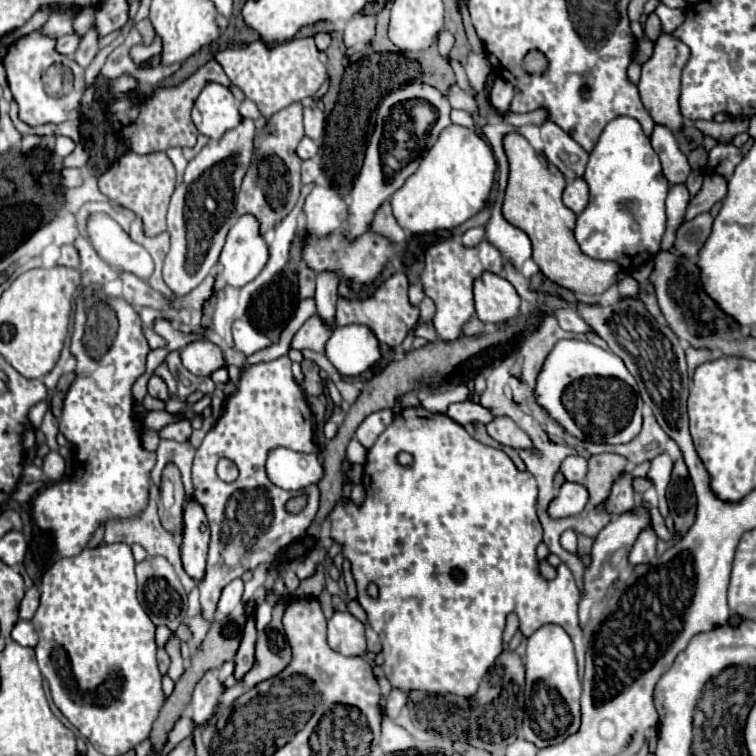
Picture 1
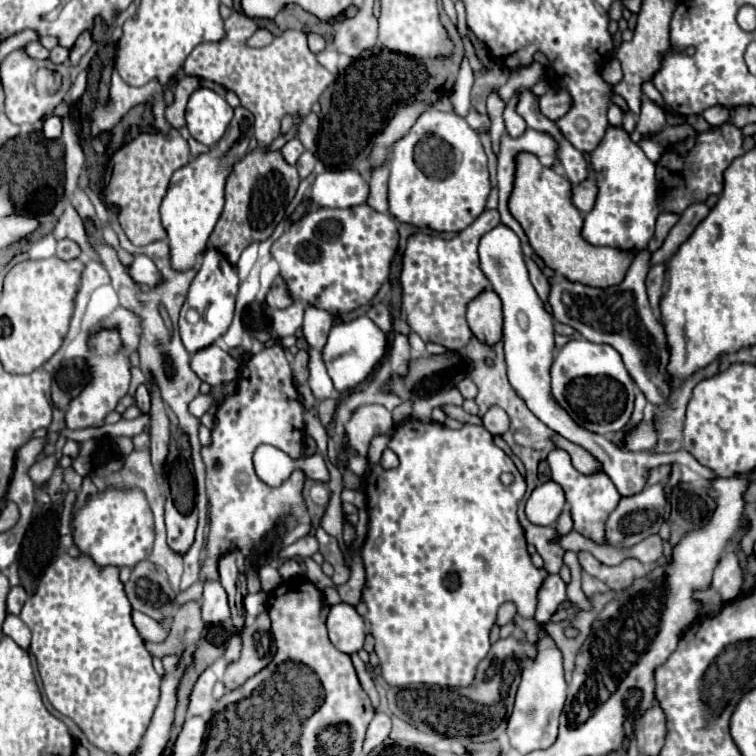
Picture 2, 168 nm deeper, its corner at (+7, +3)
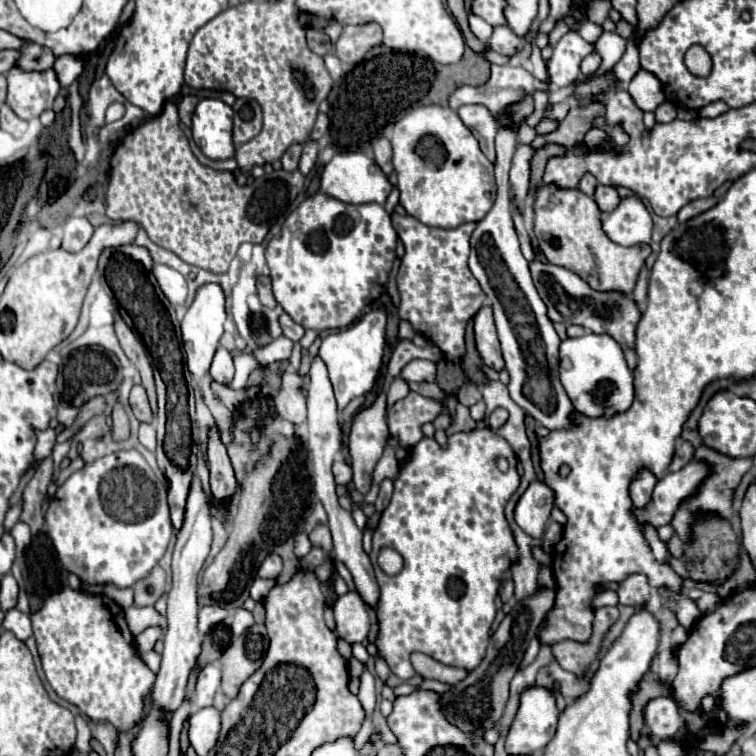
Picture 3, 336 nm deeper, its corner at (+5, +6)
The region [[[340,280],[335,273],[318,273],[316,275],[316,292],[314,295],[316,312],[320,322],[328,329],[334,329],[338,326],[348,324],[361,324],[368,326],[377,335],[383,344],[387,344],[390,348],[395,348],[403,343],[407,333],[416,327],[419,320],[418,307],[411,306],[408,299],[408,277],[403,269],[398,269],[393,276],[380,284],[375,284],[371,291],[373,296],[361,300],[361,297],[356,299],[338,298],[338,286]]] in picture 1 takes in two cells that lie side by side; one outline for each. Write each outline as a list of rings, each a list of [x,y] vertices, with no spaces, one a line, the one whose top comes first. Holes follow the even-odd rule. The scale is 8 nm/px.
[[[398,269],[393,276],[380,284],[375,284],[371,291],[373,296],[361,300],[338,298],[336,304],[336,327],[348,324],[361,324],[368,326],[377,335],[383,344],[387,344],[390,348],[395,348],[403,343],[407,333],[416,327],[419,320],[418,307],[411,306],[408,299],[408,277],[403,269]]]
[[[318,273],[316,275],[316,292],[314,295],[316,312],[320,322],[328,329],[336,327],[336,304],[340,280],[335,273]]]

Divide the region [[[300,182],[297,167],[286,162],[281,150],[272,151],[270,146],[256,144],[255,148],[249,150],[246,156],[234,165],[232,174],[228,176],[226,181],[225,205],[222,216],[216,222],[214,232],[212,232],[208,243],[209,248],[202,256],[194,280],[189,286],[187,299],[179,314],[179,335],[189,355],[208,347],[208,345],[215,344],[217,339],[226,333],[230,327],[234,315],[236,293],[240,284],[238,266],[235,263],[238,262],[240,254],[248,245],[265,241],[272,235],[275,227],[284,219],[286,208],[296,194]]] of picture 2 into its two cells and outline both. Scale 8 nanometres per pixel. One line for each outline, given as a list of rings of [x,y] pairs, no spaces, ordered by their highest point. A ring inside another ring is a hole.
[[[256,144],[234,165],[232,174],[228,176],[224,209],[210,236],[209,247],[218,247],[227,255],[228,262],[237,263],[248,245],[265,241],[272,235],[275,227],[284,219],[286,208],[300,182],[297,167],[286,162],[281,150],[272,151],[270,146]]]
[[[218,247],[207,248],[179,314],[179,335],[189,355],[215,344],[217,339],[226,333],[234,315],[239,284],[238,266],[228,262],[227,255]]]

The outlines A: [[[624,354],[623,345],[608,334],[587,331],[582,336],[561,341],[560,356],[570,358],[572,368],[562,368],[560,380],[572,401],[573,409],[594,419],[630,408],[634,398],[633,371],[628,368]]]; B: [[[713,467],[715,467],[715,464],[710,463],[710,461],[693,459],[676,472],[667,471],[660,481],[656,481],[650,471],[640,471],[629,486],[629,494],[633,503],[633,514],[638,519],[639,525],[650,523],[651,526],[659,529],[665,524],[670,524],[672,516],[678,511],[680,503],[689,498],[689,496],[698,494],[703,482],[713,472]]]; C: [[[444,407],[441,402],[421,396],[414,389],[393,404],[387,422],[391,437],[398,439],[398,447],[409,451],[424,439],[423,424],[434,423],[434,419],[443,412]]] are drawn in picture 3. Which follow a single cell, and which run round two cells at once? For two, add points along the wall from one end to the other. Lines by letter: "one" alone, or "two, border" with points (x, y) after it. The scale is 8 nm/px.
A: one
B: two, border (657, 481), (654, 484), (650, 501), (642, 509), (633, 507)
C: one

